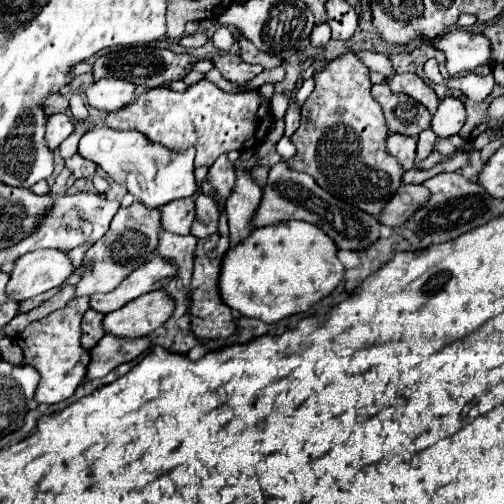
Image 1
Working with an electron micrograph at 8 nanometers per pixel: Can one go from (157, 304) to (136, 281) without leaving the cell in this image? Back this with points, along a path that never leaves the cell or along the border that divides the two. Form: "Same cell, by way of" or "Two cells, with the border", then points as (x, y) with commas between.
Two cells, with the border (105, 316), (108, 313), (116, 312), (116, 309), (124, 308), (124, 305), (136, 300), (138, 297), (144, 296), (146, 293), (163, 289)

